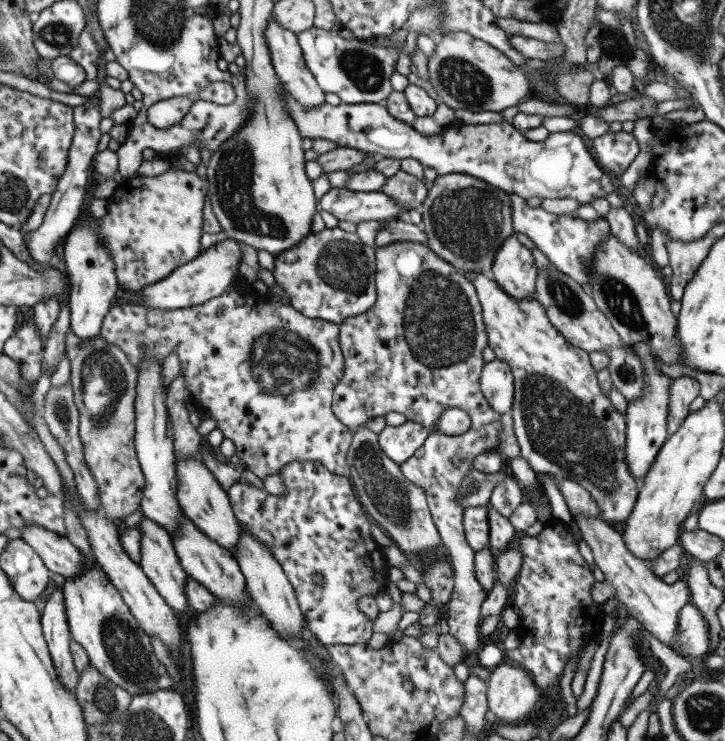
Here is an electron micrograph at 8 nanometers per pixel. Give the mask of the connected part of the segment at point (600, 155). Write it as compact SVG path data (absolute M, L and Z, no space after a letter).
M622 130L616 133L607 131L600 137L592 139L591 144L597 163L599 162L605 173L609 171L617 175L624 175L639 150L636 138Z

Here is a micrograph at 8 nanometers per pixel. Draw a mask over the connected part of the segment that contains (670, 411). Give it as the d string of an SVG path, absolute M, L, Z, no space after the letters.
M681 375L669 384L667 394L666 433L671 436L688 416L689 405L699 395L699 384L696 379Z

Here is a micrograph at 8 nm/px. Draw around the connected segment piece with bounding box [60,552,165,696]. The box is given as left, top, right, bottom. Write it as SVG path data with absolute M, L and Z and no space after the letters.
M80 552L82 573L67 577L60 586L70 638L83 647L95 672L131 696L155 692L157 677L165 673L153 654L149 636L137 624L118 590L89 555Z

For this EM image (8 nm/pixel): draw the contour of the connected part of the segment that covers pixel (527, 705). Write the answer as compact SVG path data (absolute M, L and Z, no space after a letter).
M503 660L502 664L490 669L491 675L486 681L486 705L493 712L498 722L505 724L517 724L529 718L531 708L535 706L540 692L537 692L536 684L530 677L530 674L514 665L509 660Z

